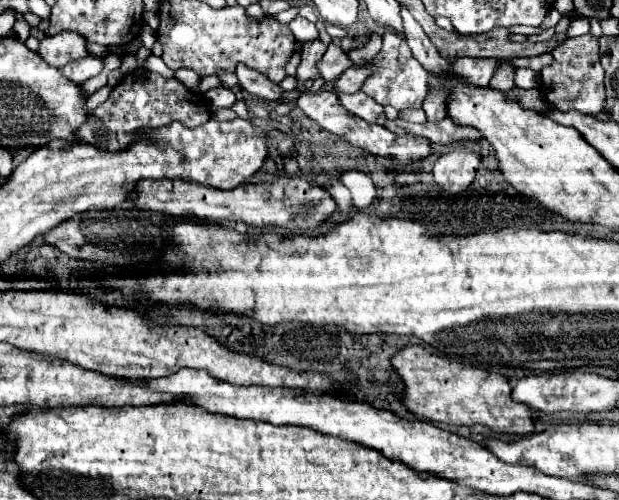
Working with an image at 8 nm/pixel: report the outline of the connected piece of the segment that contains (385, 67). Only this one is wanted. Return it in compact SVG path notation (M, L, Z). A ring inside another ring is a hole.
M407 48L407 54L379 54L375 60L375 72L365 80L363 92L371 96L375 102L383 106L393 106L397 110L405 108L421 108L425 96L429 94L429 76L423 72L423 66L411 56L411 50Z

